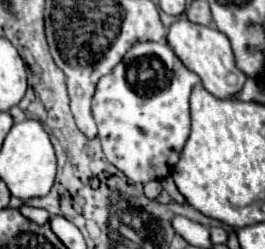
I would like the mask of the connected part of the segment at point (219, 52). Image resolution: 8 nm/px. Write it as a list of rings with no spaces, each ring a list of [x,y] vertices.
[[[178,18],[168,28],[168,42],[170,42],[172,50],[176,52],[176,56],[184,62],[184,66],[200,76],[204,88],[212,96],[216,96],[220,100],[228,100],[228,98],[236,98],[240,94],[240,90],[246,82],[246,76],[236,68],[230,42],[220,30],[200,26],[200,24],[192,24],[186,18]]]

